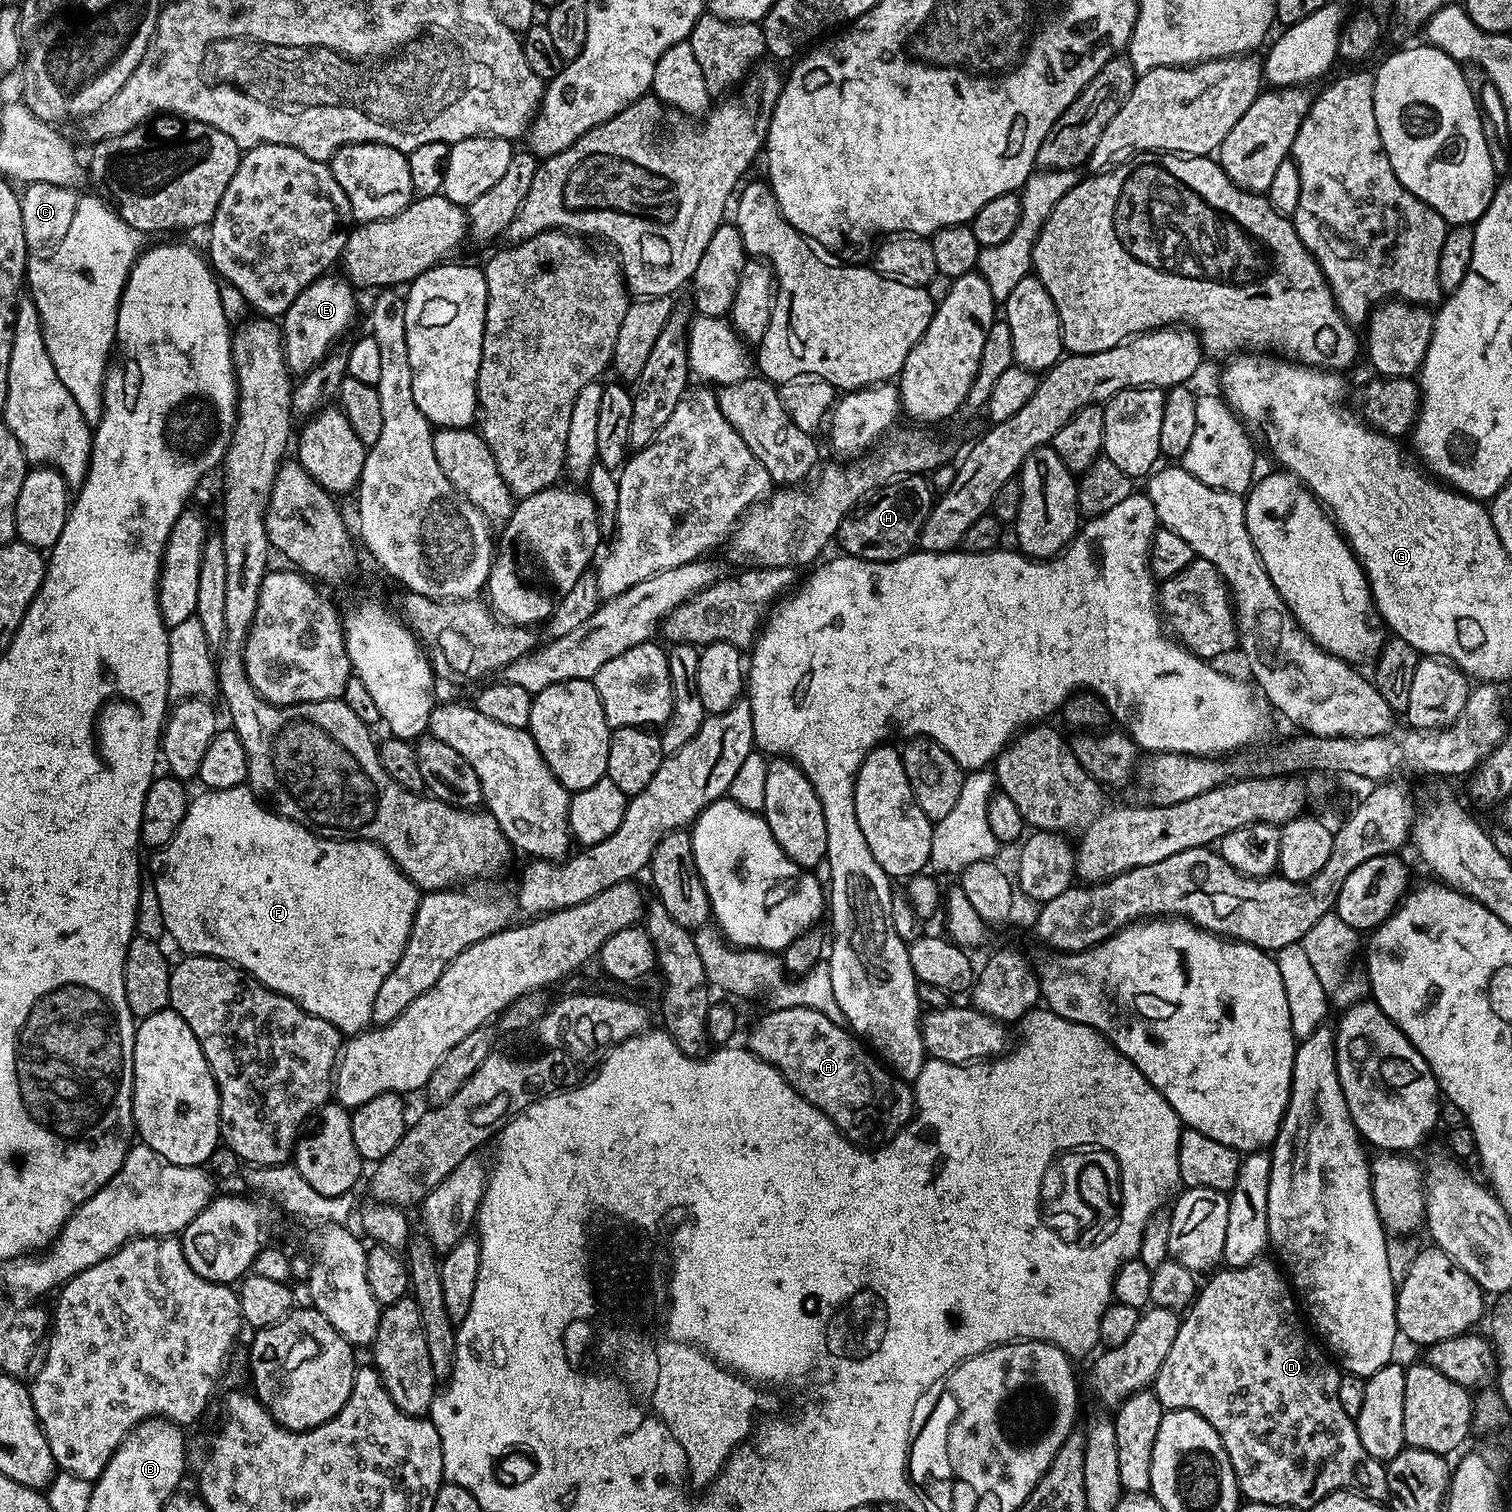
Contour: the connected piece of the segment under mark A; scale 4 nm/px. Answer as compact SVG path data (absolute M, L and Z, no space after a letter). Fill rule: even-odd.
M772 1008L768 1013L757 1022L752 1028L752 1033L746 1041L748 1051L753 1052L758 1058L762 1058L762 1062L766 1062L770 1066L774 1066L786 1078L788 1085L795 1090L804 1100L812 1103L822 1114L826 1114L826 1118L832 1120L832 1124L839 1132L844 1133L854 1144L861 1146L879 1146L888 1143L892 1137L900 1133L900 1129L905 1124L911 1122L916 1111L916 1098L911 1087L906 1086L905 1081L897 1078L847 1027L830 1022L830 1018L826 1018L826 1014L818 1014L818 1010L810 1010L809 1008Z

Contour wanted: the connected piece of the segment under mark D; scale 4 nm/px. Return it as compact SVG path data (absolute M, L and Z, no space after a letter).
M1261 1258L1253 1264L1247 1264L1241 1268L1224 1266L1215 1274L1209 1275L1205 1279L1209 1279L1205 1284L1203 1281L1202 1287L1196 1293L1195 1300L1183 1313L1180 1329L1174 1338L1174 1346L1170 1346L1170 1354L1166 1354L1166 1362L1162 1362L1162 1366L1158 1370L1154 1381L1156 1397L1160 1399L1165 1409L1194 1410L1199 1416L1206 1418L1206 1422L1210 1422L1210 1426L1214 1426L1214 1430L1218 1430L1218 1434L1226 1446L1230 1466L1234 1466L1234 1474L1241 1493L1249 1501L1258 1504L1289 1504L1294 1510L1300 1510L1300 1508L1310 1510L1322 1498L1341 1490L1359 1492L1361 1496L1371 1500L1387 1501L1386 1467L1381 1461L1366 1454L1366 1446L1362 1446L1362 1442L1358 1438L1355 1419L1348 1416L1346 1410L1342 1410L1342 1402L1338 1402L1338 1382L1342 1375L1341 1369L1334 1363L1333 1357L1314 1339L1285 1273L1275 1263L1273 1264L1268 1261L1268 1258Z

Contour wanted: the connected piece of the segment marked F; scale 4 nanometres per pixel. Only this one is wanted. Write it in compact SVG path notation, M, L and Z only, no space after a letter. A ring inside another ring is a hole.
M247 786L217 792L204 790L201 793L197 800L195 797L189 803L186 818L182 818L182 826L178 826L174 838L170 838L166 847L155 853L152 880L148 874L141 875L135 935L159 941L165 928L169 938L181 948L181 953L229 960L250 973L260 984L293 1000L302 1010L318 1018L326 1018L326 1022L334 1025L345 1037L351 1038L365 1031L372 1024L374 998L378 998L378 990L382 982L386 982L386 974L394 970L410 938L412 919L420 905L421 889L388 857L386 850L377 844L372 844L369 840L328 840L324 836L317 836L308 828L287 820L279 812L265 806Z

